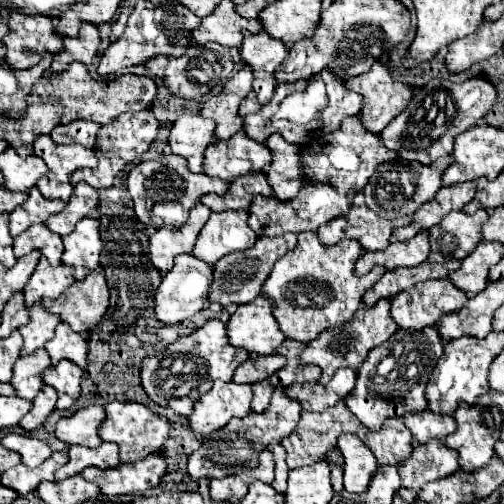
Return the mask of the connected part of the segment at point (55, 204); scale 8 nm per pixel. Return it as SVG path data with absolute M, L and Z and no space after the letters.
M34 186L30 190L28 200L10 214L10 234L18 236L20 232L30 228L32 224L46 222L52 214L58 214L60 210L64 210L64 206L66 204L62 200L48 200L48 198L44 198L40 194L40 190Z

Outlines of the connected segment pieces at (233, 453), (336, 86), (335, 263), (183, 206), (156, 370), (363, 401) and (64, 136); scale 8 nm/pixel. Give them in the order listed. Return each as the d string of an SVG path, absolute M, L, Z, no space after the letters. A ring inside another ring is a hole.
M278 386L272 394L272 402L270 406L258 414L258 412L250 412L246 418L232 418L224 428L206 434L202 440L202 446L190 454L188 458L188 474L198 480L198 478L222 478L222 474L234 474L242 468L254 468L258 466L258 460L254 460L258 456L258 452L262 452L270 442L278 442L280 438L288 436L294 428L296 422L300 418L302 412L302 404L294 398L290 398L286 394L284 386Z
M322 70L312 74L308 80L282 82L276 86L274 98L268 104L260 104L256 94L250 92L240 104L240 114L244 114L244 132L256 142L266 142L274 132L280 132L292 144L308 144L316 132L332 132L342 126L342 120L352 114L360 114L362 96L348 90L346 82L338 78L332 70ZM314 120L314 124L312 124Z
M316 232L298 236L296 250L280 258L280 262L274 264L268 282L264 282L264 292L276 302L274 314L286 338L310 342L324 330L340 328L352 320L362 306L364 292L386 274L384 266L374 266L368 274L356 276L354 264L360 254L362 246L358 240L340 240L334 246L324 246Z
M164 154L158 160L146 160L136 164L128 174L128 192L134 200L134 210L140 222L146 226L182 226L188 220L192 206L210 192L224 194L230 188L228 182L220 178L210 178L208 174L194 174L188 170L188 162L176 154Z
M208 320L190 336L184 336L178 342L168 344L168 350L164 350L162 354L146 358L142 366L142 386L148 392L148 396L160 406L170 406L176 414L190 416L198 394L206 392L216 378L232 380L234 370L248 356L248 350L234 348L228 344L226 324L222 320Z
M398 328L392 338L388 338L388 342L376 346L368 358L364 360L362 368L358 370L358 382L354 386L354 390L346 396L346 406L356 414L356 418L368 426L370 430L380 430L384 418L388 416L404 416L406 412L420 412L420 410L426 410L428 408L428 400L426 400L426 382L428 382L428 376L432 372L432 368L436 366L440 354L442 354L442 338L438 334L436 328L424 328L422 332L418 330L404 330L404 328Z
M76 120L70 124L58 124L50 136L56 144L82 144L86 148L94 148L98 128L100 126L96 126L94 122Z

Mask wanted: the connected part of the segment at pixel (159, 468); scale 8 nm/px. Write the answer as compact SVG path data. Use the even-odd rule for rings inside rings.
M156 452L140 462L118 464L116 468L100 470L96 466L88 466L86 470L82 470L82 476L90 482L96 482L100 486L102 496L112 498L122 494L138 494L160 484L160 478L166 474L166 468L166 456L162 452Z

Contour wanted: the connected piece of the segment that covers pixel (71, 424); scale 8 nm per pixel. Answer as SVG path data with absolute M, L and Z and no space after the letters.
M86 406L76 410L72 416L60 418L56 424L56 436L66 444L78 444L88 448L98 448L102 438L98 430L106 418L104 406Z

